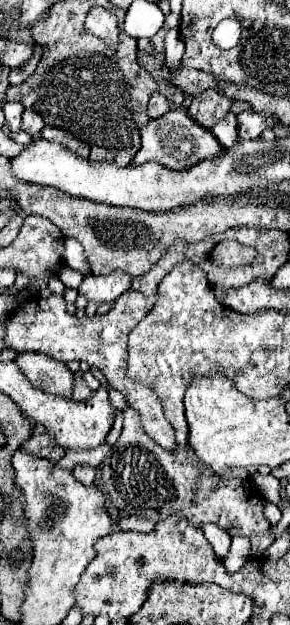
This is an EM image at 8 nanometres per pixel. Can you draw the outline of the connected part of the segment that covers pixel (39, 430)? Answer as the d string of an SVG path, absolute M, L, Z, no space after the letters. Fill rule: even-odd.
M35 425L33 427L31 439L25 441L25 445L21 449L27 451L27 453L31 453L31 455L37 455L37 457L41 455L41 457L45 457L45 459L49 459L53 463L57 463L65 455L65 451L61 449L61 445L57 447L55 439L51 435L47 435L47 429L43 425Z

